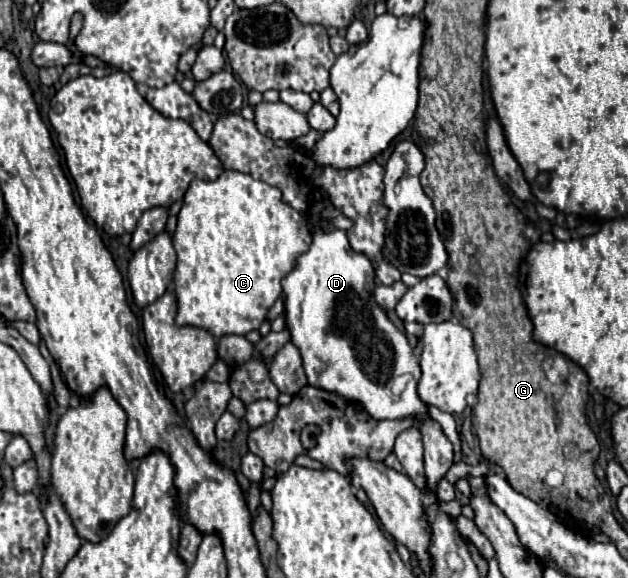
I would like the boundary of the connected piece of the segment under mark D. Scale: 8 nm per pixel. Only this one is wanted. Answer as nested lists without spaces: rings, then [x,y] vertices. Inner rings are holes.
[[[317,228],[309,250],[297,258],[295,268],[281,284],[291,342],[301,352],[311,386],[359,402],[375,420],[429,420],[429,410],[417,396],[419,358],[413,354],[407,336],[375,304],[373,264],[365,254],[349,248],[345,230],[325,232],[325,228]],[[403,374],[411,374],[413,382],[409,382],[407,392],[395,396],[391,392],[393,380]]]

